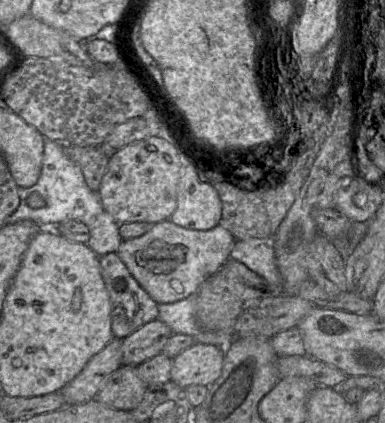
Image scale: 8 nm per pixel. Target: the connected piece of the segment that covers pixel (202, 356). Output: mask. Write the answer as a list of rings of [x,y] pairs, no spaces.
[[[195,342],[172,359],[170,381],[182,388],[210,386],[222,372],[225,352],[218,346]]]

